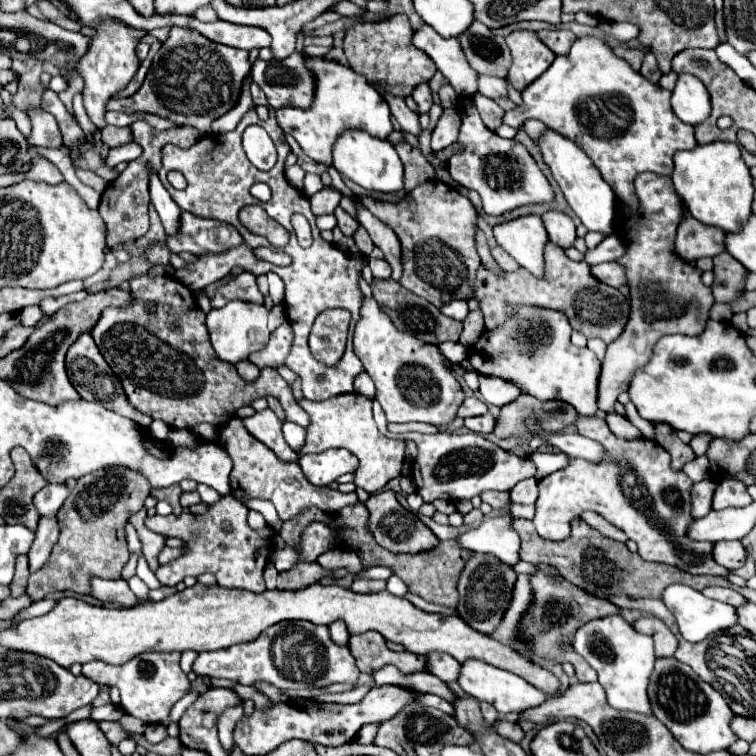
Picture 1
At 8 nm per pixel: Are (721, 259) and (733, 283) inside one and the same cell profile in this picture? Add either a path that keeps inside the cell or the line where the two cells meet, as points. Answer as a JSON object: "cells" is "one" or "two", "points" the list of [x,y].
{"cells":"one","points":[[729,271]]}

